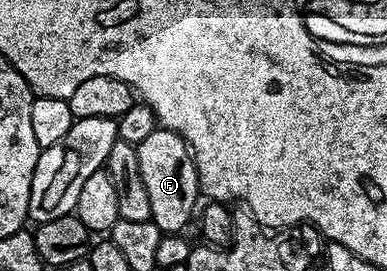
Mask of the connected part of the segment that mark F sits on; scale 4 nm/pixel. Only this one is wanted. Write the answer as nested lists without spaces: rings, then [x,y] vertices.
[[[158,128],[136,145],[139,155],[139,171],[143,174],[143,183],[147,186],[147,195],[151,202],[151,215],[162,234],[184,234],[189,220],[194,220],[198,208],[197,197],[202,196],[197,168],[189,145],[170,129]]]

